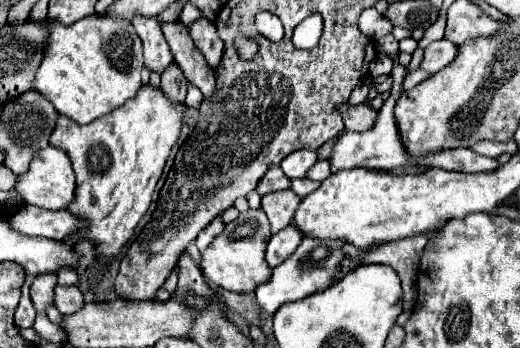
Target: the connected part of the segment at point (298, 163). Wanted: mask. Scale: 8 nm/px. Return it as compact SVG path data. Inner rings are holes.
M294 152L294 156L286 156L280 168L288 178L304 178L306 170L316 162L316 152Z

